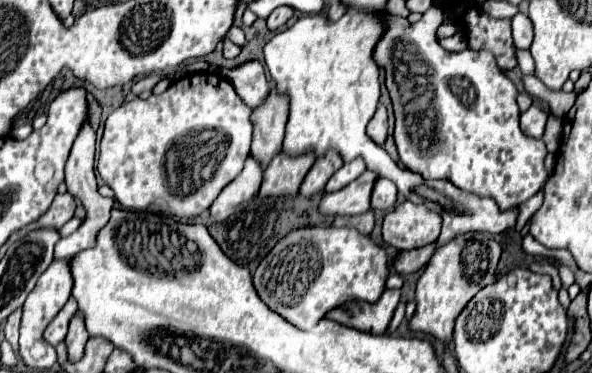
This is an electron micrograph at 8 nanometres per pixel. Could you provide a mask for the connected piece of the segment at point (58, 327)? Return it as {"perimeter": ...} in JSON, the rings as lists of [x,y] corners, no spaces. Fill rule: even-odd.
{"perimeter":[[[70,296],[68,302],[64,304],[64,308],[54,316],[54,320],[48,324],[48,328],[44,330],[44,340],[52,346],[56,346],[58,342],[62,342],[66,338],[66,332],[68,332],[68,322],[70,318],[74,316],[74,312],[78,310],[76,306],[76,300]]]}

